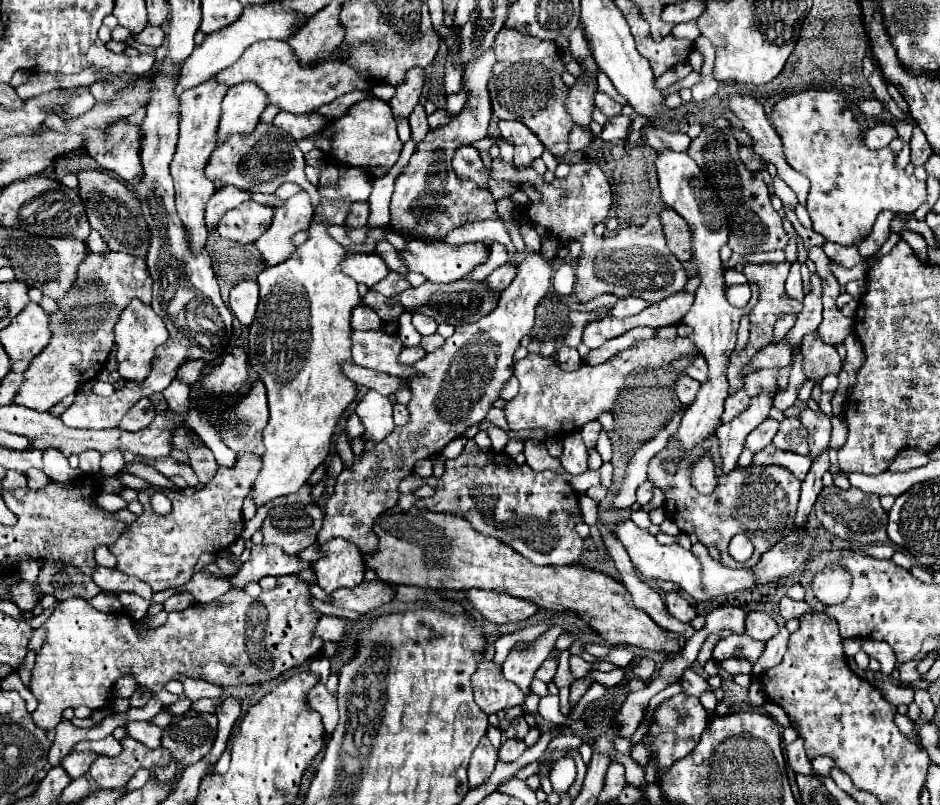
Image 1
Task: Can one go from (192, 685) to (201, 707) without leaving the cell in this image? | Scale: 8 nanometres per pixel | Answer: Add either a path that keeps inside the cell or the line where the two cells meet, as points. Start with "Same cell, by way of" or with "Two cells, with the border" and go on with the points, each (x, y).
Two cells, with the border (192, 703), (196, 702), (197, 700), (205, 698), (213, 700), (222, 698)

